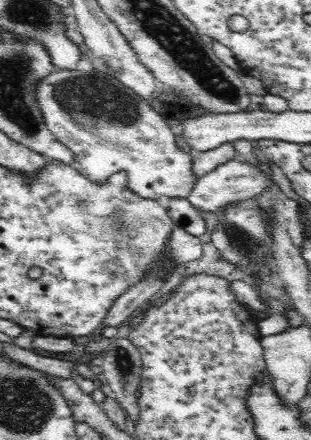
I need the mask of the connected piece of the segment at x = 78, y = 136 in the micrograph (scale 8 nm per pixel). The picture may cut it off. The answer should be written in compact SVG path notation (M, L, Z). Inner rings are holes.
M59 69L57 72L49 73L47 76L44 76L36 84L36 96L37 104L39 109L41 109L42 117L44 123L47 125L47 128L57 137L57 140L69 146L70 151L76 156L75 167L80 169L82 173L92 181L97 181L97 183L104 183L108 181L108 178L113 173L125 172L127 174L127 187L133 192L135 192L141 198L147 198L147 200L158 200L159 196L164 198L168 197L181 197L186 198L189 194L194 182L196 181L195 174L191 169L193 163L191 163L191 155L186 151L183 151L183 148L177 146L177 141L175 141L175 134L169 129L169 125L165 121L165 118L162 116L162 110L154 107L153 105L147 103L148 99L141 98L137 96L131 88L121 84L114 76L105 74L97 69L91 70L91 72L82 72L81 70L69 70L69 69Z

